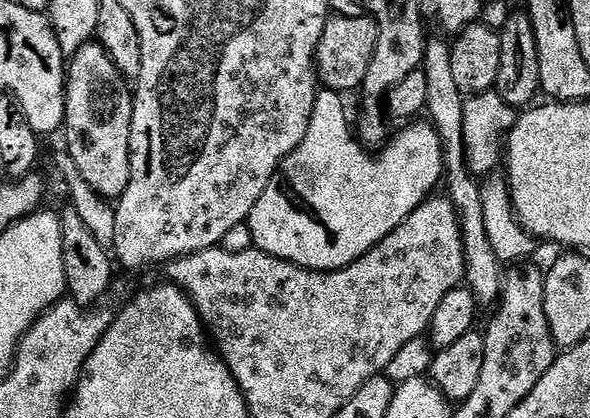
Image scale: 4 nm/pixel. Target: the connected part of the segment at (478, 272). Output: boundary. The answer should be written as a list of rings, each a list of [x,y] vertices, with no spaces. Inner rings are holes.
[[[432,40],[427,41],[424,49],[424,62],[422,70],[426,74],[426,116],[444,147],[444,171],[446,173],[446,184],[448,180],[447,199],[452,201],[456,207],[456,216],[460,219],[460,233],[464,239],[464,270],[466,273],[467,287],[471,288],[481,305],[495,305],[500,298],[500,281],[502,279],[502,263],[494,256],[489,239],[486,238],[486,229],[482,216],[482,196],[480,194],[481,185],[477,177],[471,175],[468,170],[464,156],[463,144],[463,108],[466,101],[464,93],[458,90],[458,85],[454,83],[454,66],[452,65],[452,50],[449,41]]]

